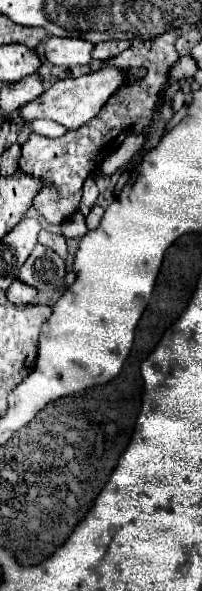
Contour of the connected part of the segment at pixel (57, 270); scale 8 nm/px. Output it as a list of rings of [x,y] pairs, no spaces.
[[[37,245],[29,259],[23,263],[19,279],[37,291],[65,293],[65,261],[49,247]]]

